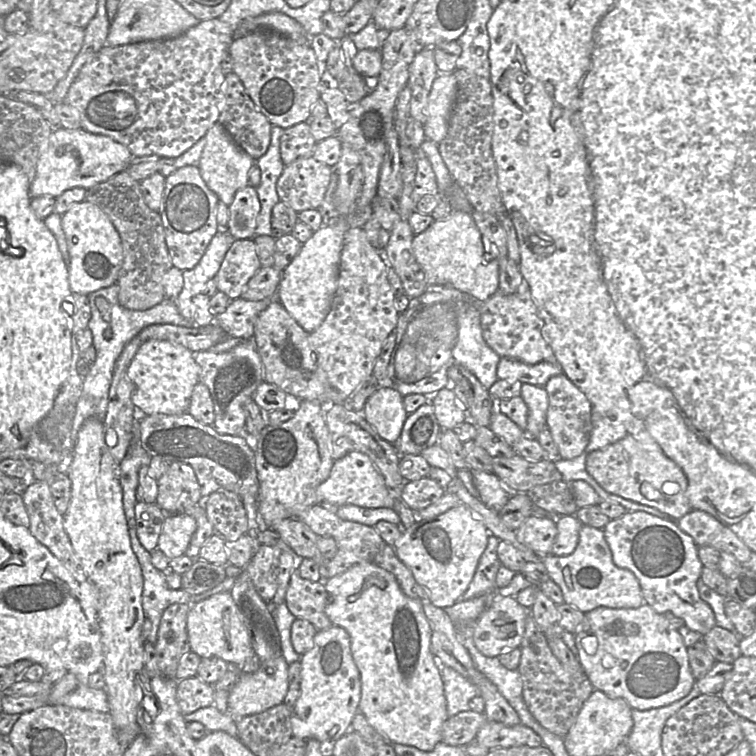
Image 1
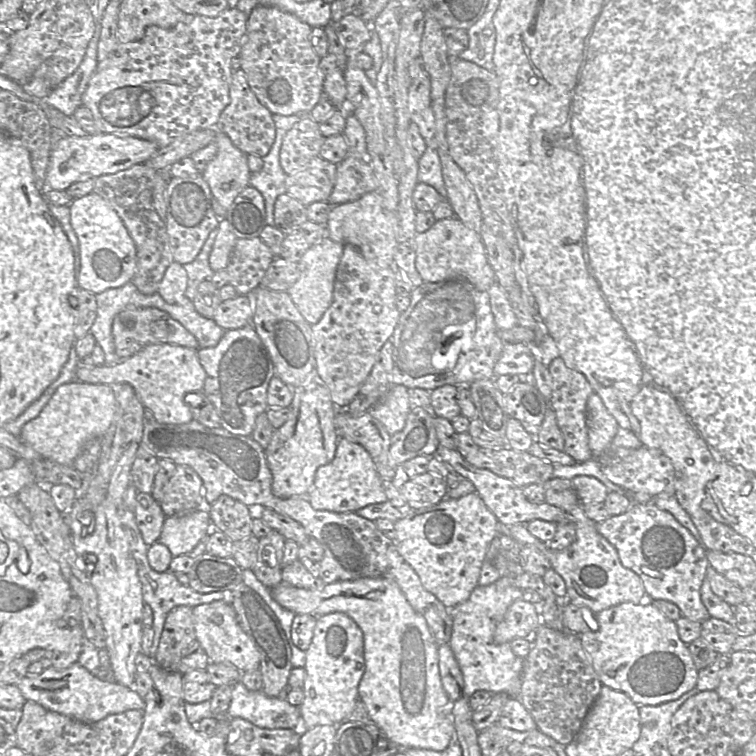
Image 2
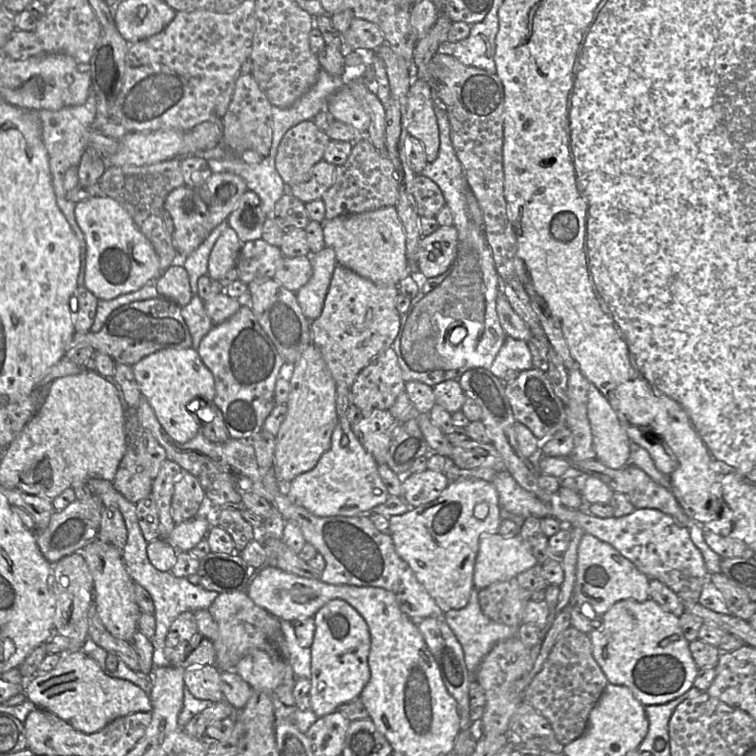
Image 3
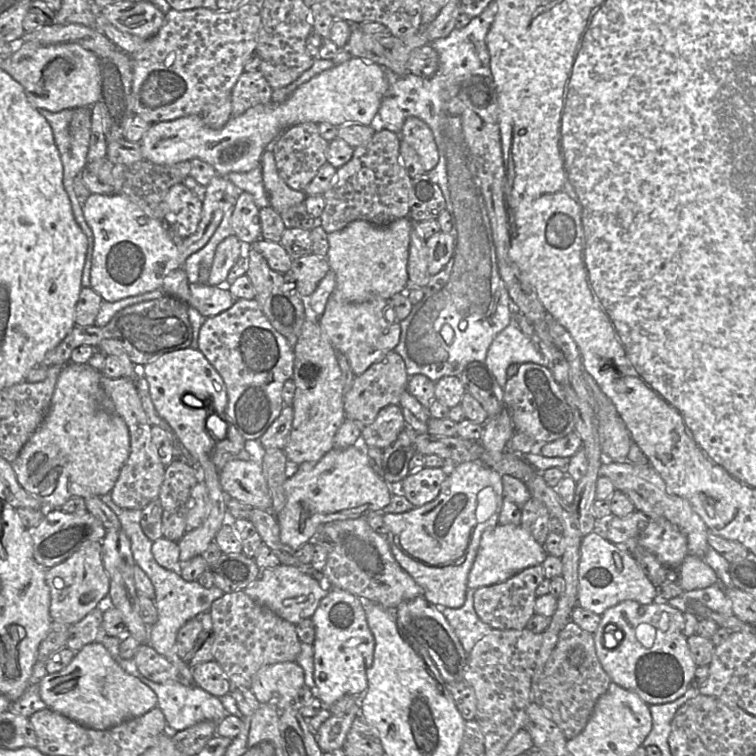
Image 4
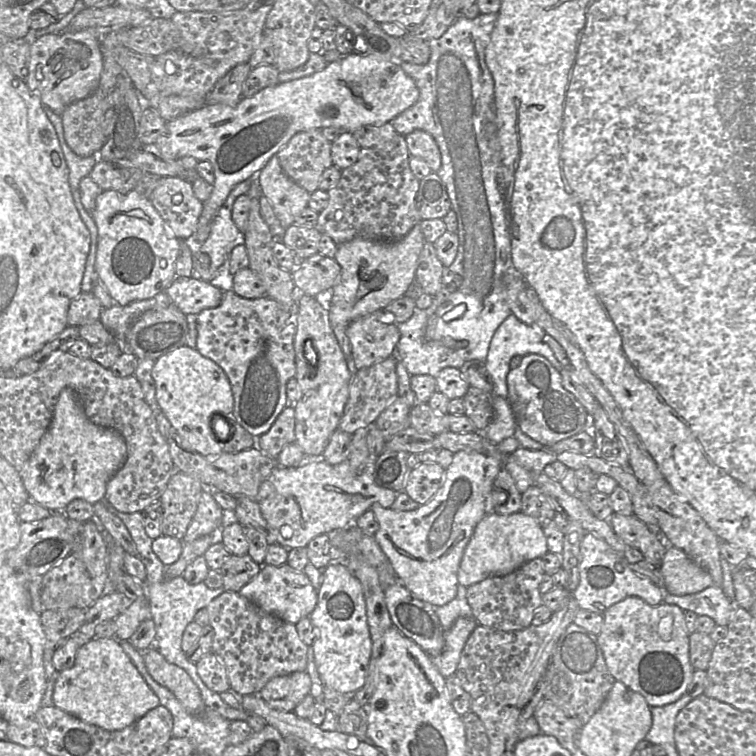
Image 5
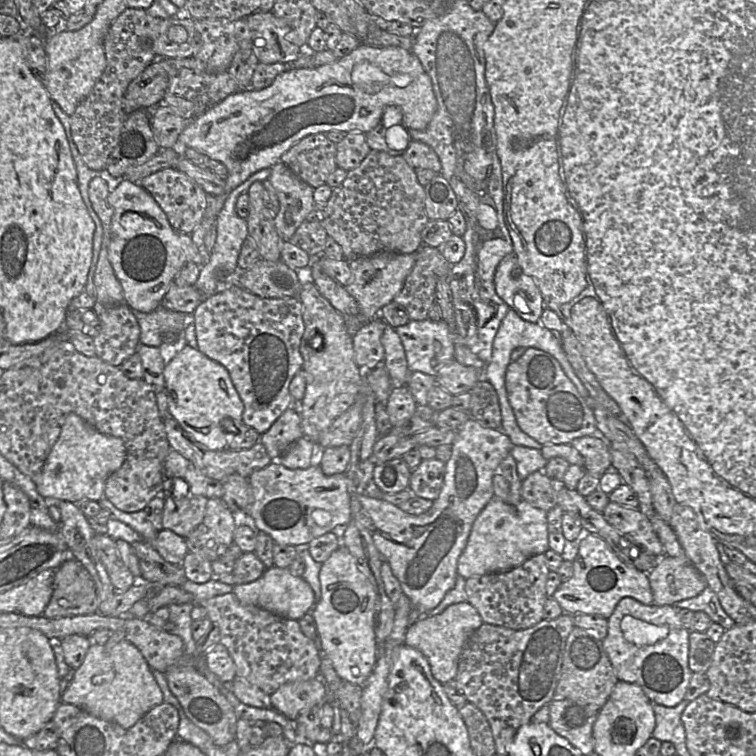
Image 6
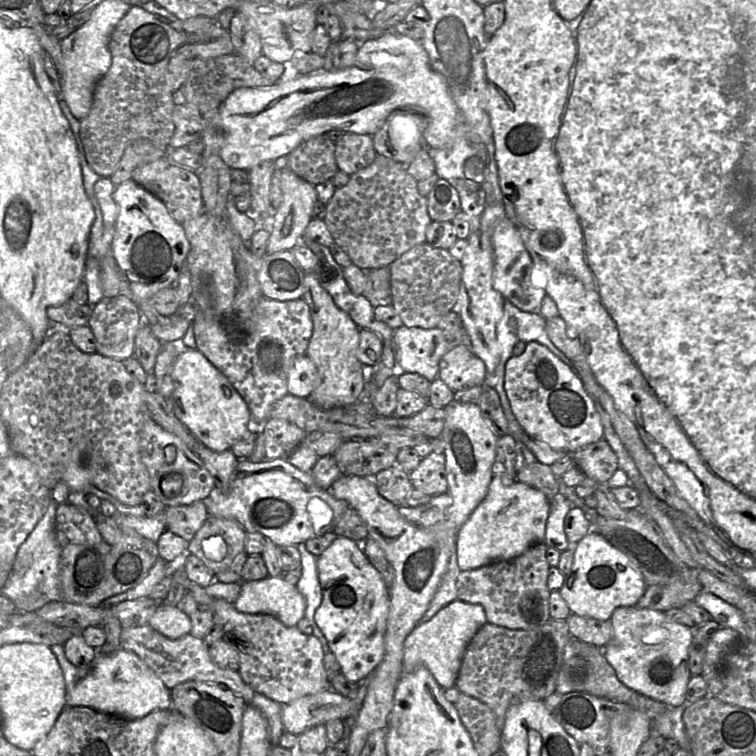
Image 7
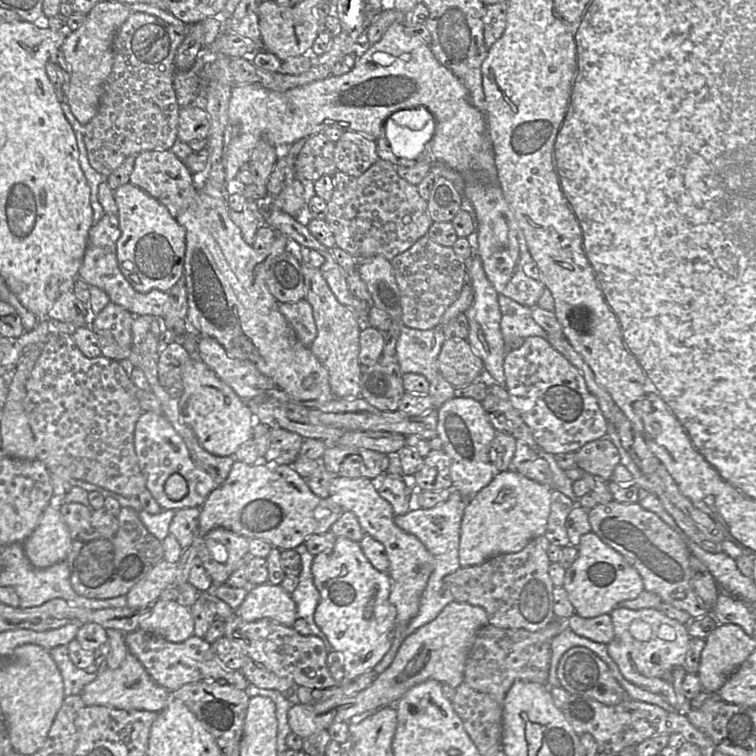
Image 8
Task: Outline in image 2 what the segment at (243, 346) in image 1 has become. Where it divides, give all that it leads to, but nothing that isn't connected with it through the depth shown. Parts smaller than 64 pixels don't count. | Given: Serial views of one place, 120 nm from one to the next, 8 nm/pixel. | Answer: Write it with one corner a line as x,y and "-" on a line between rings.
253,325
225,330
216,346
199,349
197,354
207,374
203,393
216,408
221,427
235,435
251,436
257,416
268,409
267,390
275,376
269,352

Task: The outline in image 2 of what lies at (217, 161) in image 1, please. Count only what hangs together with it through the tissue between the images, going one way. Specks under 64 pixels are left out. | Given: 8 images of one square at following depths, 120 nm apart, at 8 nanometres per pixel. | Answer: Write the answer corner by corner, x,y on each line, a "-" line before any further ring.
217,131
217,155
202,172
215,200
229,210
235,198
249,186
251,172
247,154
239,150
223,132

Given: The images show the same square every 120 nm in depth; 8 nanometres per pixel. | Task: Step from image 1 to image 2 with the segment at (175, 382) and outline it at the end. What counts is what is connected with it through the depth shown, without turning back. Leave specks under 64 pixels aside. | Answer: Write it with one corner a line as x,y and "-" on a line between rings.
154,344
146,346
133,356
120,360
110,366
85,366
79,365
76,379
83,383
115,385
127,383
132,386
134,392
145,409
150,410
157,422
166,425
181,425
194,419
192,408
186,404
188,394
203,394
203,388
207,374
200,363
196,350
173,344

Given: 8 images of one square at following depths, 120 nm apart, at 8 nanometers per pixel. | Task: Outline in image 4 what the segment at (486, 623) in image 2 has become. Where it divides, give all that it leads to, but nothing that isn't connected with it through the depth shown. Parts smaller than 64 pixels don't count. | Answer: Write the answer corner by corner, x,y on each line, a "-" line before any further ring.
468,588
465,603
460,608
437,605
454,629
466,654
469,654
475,644
493,630
478,617
474,608
474,592
475,589

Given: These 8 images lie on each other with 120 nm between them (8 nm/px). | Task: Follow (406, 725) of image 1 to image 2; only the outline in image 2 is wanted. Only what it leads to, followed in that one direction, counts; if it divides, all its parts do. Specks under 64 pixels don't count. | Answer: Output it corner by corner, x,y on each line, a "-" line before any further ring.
360,578
357,580
338,581
331,584
326,584
321,590
306,590
297,588
281,582
276,587
270,590
273,599
287,610
292,611
296,615
309,614
313,617
320,617
333,612
341,612
349,616
361,629
364,638
364,662
365,671
358,686
359,700
361,700
368,712
369,717
375,725
397,746
401,748
416,748
432,751
444,751
451,743
454,735
456,735
454,715
451,711
451,701
446,693
439,671
438,646
435,639
422,615
417,613
407,601
405,595
397,583
386,578

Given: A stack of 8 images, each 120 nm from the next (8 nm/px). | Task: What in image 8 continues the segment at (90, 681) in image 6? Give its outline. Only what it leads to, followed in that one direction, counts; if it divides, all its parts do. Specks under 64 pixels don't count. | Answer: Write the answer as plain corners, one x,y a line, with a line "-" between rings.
128,652
117,669
106,668
79,694
86,706
101,705
121,710
146,710
160,713
173,699
171,692
157,684
141,662

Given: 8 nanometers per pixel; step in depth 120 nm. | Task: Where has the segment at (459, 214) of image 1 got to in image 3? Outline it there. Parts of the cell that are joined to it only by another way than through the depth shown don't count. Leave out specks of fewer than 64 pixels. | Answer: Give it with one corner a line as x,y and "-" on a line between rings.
454,225
439,226
436,231
420,239
417,266
426,278
446,272
457,254
458,231

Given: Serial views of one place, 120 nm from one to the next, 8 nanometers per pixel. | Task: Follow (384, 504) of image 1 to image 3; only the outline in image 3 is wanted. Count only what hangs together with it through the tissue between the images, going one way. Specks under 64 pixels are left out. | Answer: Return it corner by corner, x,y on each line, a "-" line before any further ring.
343,382
336,383
337,425
332,434
331,446
312,470
292,480
287,493
294,504
304,507
318,517
370,514
371,509
383,504
389,497
386,486
378,474
377,462
351,429
347,419
349,406
349,387

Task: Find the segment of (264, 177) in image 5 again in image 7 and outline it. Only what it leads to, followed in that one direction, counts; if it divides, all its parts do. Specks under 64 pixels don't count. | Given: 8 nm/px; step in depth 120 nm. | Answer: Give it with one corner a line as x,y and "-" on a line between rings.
287,167
281,168
280,173
283,201
275,211
267,254
291,250
302,242
304,230
312,220
313,205
318,200
312,184

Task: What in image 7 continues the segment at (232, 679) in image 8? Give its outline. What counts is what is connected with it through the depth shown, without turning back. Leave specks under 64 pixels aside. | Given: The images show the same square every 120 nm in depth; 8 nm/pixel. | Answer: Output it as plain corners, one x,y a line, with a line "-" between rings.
148,624
140,627
122,628
120,648
135,653
163,684
171,689
187,681
201,681
211,684
223,684
246,703
251,703
255,691
244,682
238,671
223,669
213,662
209,655
209,646
202,639
186,634
178,639
169,639

